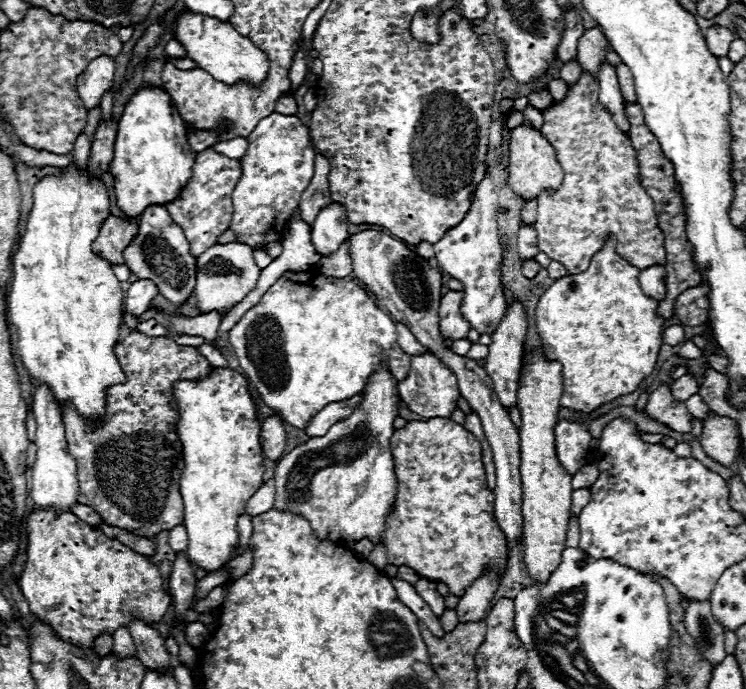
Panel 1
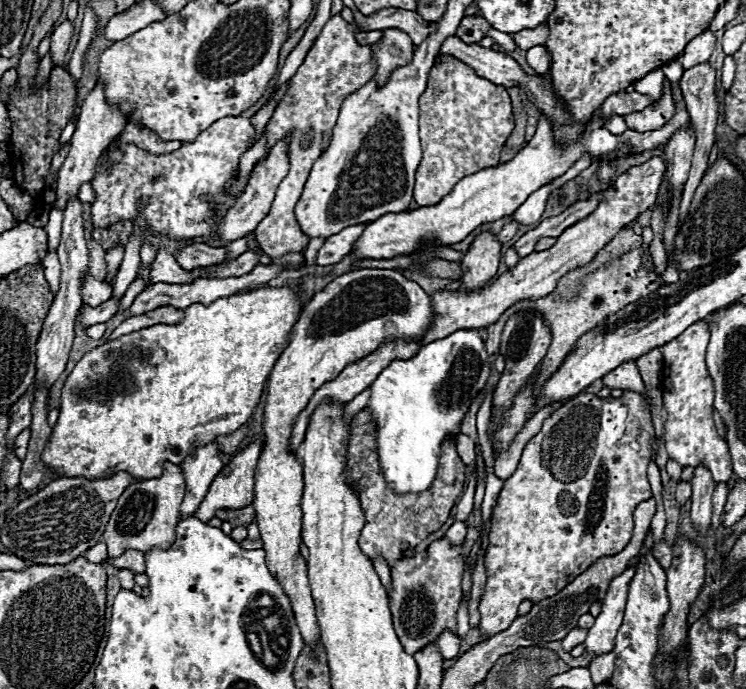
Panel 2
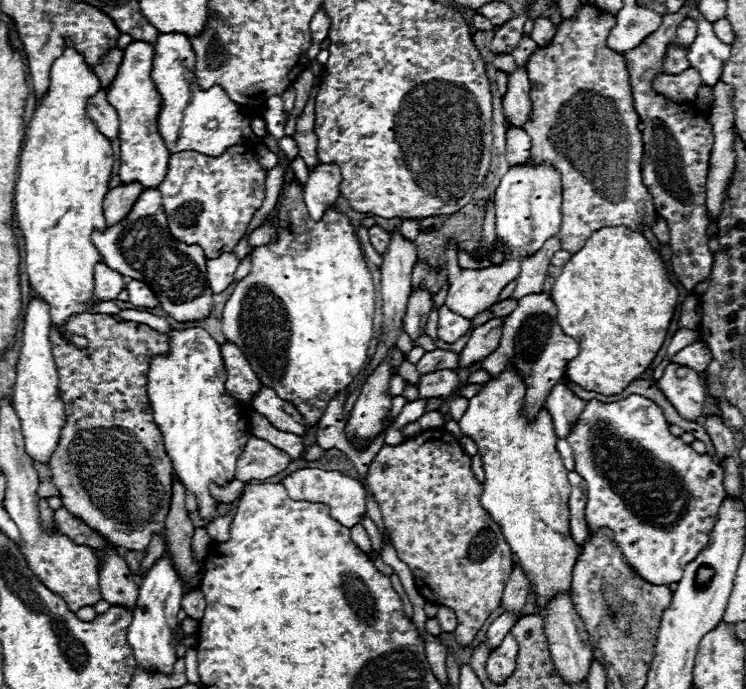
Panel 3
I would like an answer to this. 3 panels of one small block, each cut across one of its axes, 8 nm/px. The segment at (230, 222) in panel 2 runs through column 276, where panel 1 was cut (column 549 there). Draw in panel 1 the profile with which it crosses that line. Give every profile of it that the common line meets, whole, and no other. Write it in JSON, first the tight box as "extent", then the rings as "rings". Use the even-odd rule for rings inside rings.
{"extent":[508,126,562,198],"rings":[[[516,126],[508,134],[508,184],[516,194],[526,198],[536,198],[544,188],[558,188],[562,184],[562,168],[556,160],[552,144],[534,126]]]}

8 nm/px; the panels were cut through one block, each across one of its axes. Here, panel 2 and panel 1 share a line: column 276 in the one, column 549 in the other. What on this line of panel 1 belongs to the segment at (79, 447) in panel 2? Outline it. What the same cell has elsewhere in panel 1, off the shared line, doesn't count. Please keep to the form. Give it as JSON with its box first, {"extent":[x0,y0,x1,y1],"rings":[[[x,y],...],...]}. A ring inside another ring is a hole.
{"extent":[536,238,664,414],"rings":[[[608,238],[588,270],[580,274],[568,274],[556,280],[540,298],[536,306],[536,328],[542,340],[542,350],[548,360],[562,364],[564,390],[560,404],[564,408],[590,414],[602,404],[612,402],[616,396],[634,392],[640,382],[650,376],[656,366],[656,358],[662,346],[664,318],[658,316],[658,300],[644,294],[638,282],[640,270],[626,262],[616,252],[616,240]]]}

